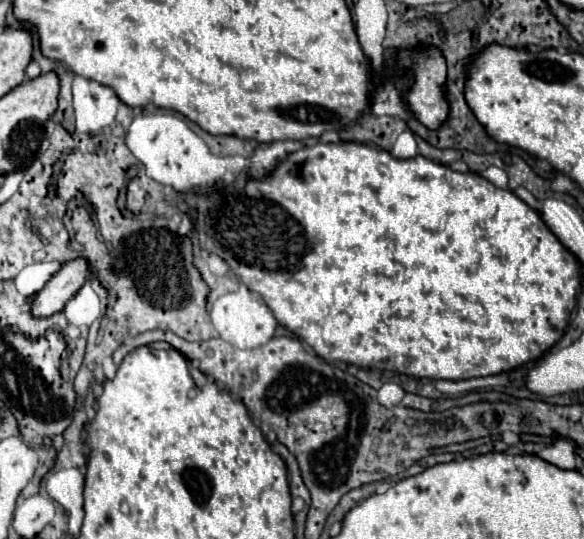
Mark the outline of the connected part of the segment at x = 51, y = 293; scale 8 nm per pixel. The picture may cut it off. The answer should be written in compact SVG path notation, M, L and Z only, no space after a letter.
M83 258L63 264L57 274L35 294L31 302L31 312L35 318L49 318L63 310L69 298L75 296L75 290L85 284L89 278L89 266Z

